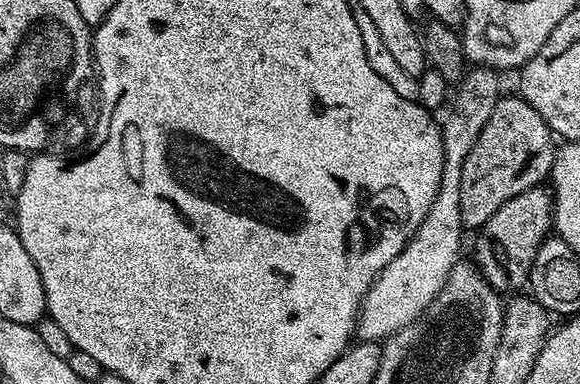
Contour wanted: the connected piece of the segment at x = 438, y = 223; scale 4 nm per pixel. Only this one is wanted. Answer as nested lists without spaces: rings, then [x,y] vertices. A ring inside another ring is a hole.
[[[472,68],[465,73],[463,81],[458,84],[458,92],[456,94],[455,91],[452,98],[451,106],[453,106],[441,125],[444,163],[442,164],[442,180],[434,196],[434,204],[430,204],[430,212],[426,212],[422,224],[414,232],[412,239],[404,245],[404,250],[398,252],[398,256],[394,256],[394,260],[390,260],[390,264],[386,264],[386,268],[382,268],[380,275],[372,281],[372,286],[366,292],[364,302],[360,306],[360,315],[356,317],[354,334],[357,339],[366,342],[380,342],[391,338],[399,330],[410,325],[418,315],[424,313],[424,310],[434,300],[434,296],[438,296],[442,284],[446,284],[454,264],[461,257],[460,233],[465,233],[466,230],[458,200],[458,192],[462,184],[462,164],[466,164],[466,156],[470,156],[474,141],[482,132],[482,128],[486,128],[486,121],[490,120],[490,112],[494,112],[501,98],[501,94],[496,90],[495,72],[491,68]]]

